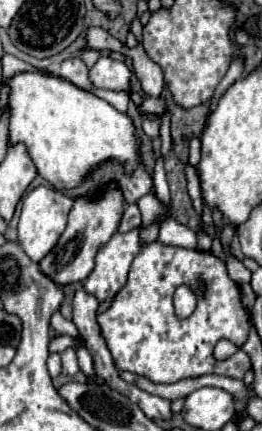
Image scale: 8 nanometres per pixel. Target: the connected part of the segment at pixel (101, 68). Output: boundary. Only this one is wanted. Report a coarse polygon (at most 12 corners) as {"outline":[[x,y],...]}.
{"outline":[[103,55],[89,71],[95,87],[131,95],[131,69]]}

